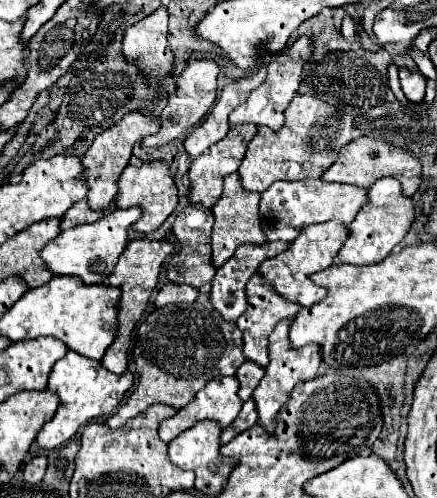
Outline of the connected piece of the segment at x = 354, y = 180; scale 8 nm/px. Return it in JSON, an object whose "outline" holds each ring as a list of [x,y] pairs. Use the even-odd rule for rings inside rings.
{"outline":[[[357,137],[339,151],[337,161],[331,165],[331,169],[327,169],[327,173],[323,173],[321,179],[331,181],[331,183],[347,183],[347,185],[357,185],[357,187],[367,189],[367,185],[375,183],[381,177],[395,177],[401,183],[403,195],[411,197],[421,183],[421,165],[415,157],[411,157],[411,153],[407,153],[403,149],[397,149],[393,145],[387,145],[387,143],[371,139],[371,137]]]}

